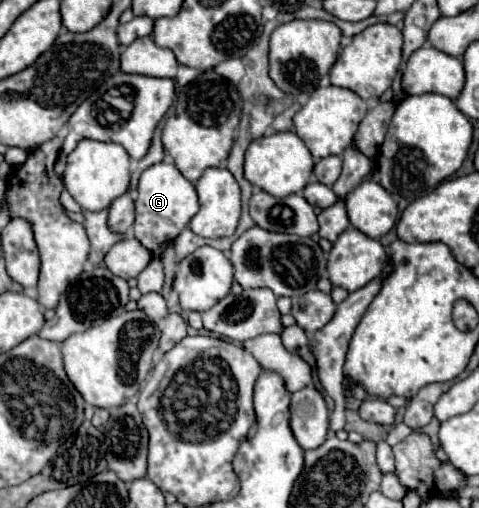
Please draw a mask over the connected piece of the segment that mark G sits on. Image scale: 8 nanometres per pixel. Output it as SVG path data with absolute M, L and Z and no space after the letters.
M159 162L149 166L137 186L137 198L135 198L135 222L133 232L135 238L153 254L153 258L159 258L163 244L175 240L183 228L187 228L189 220L197 214L199 202L195 186L183 178L183 174L175 168L171 162Z

